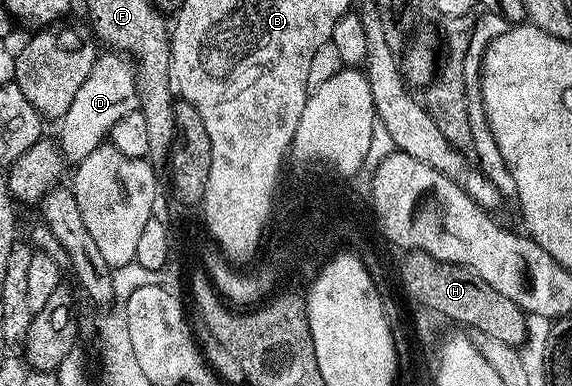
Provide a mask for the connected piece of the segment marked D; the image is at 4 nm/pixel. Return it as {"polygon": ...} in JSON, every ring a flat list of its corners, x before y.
{"polygon":[[101,53,97,57,94,68,90,68,90,76,86,76,82,88,78,88,78,93,74,95,70,108,58,122,60,150,65,159,72,164,79,164,83,158,90,156,90,152,94,152,94,148,105,145,114,124,118,124,122,116,138,109,133,63,123,53,107,53]]}

